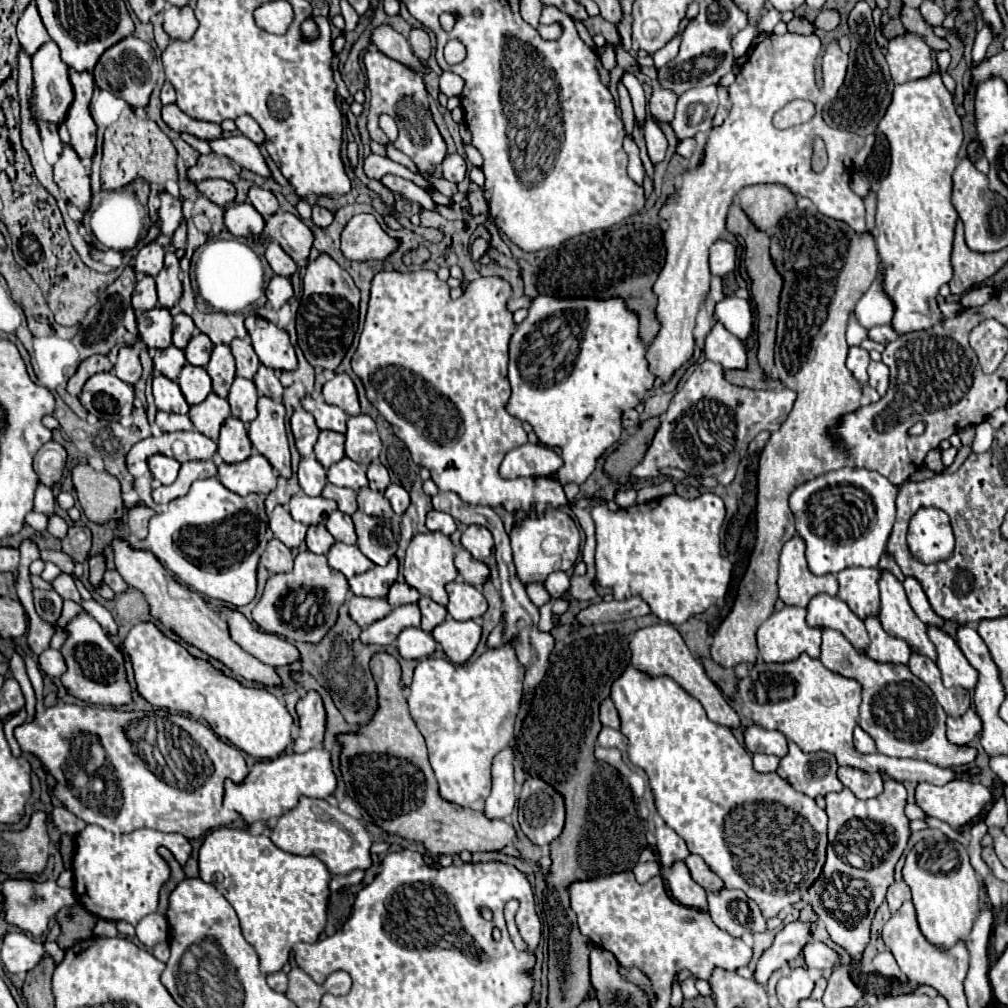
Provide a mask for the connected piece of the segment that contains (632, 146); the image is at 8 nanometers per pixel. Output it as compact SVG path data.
M631 134L625 136L623 148L625 148L627 154L629 154L629 176L631 176L637 184L641 184L641 182L643 182L643 176L645 176L645 170L643 170L643 164L641 164L641 160L639 160L639 148L637 148L637 144L635 144L635 140L633 140Z

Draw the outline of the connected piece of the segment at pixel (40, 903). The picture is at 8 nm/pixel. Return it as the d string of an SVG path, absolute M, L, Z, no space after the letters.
M7 878L7 880L3 880L1 882L1 896L3 896L3 920L25 930L25 932L31 932L33 936L43 936L47 932L49 920L61 908L77 902L75 892L71 888L61 888L53 880L37 882L37 880L29 880L29 878L23 878L23 880Z

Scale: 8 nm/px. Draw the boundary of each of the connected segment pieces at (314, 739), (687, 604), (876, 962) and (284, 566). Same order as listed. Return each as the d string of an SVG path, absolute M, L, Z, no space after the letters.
M309 690L295 706L299 716L299 736L293 740L293 752L307 752L321 746L325 732L323 700L317 692Z
M707 492L693 500L673 494L647 504L633 504L617 512L609 512L607 506L595 506L591 508L591 516L597 526L597 584L611 588L615 600L641 596L649 604L651 614L655 614L659 620L683 624L693 614L705 612L715 600L727 594L733 564L721 556L719 548L719 528L725 518L725 506L717 494Z
M889 950L877 954L877 956L873 958L873 966L875 966L875 970L877 970L881 976L897 978L897 980L901 980L901 982L907 982L907 978L905 978L903 972L899 970L899 966L897 966L897 962L895 962L895 958L893 958L893 954L891 954Z
M273 538L273 540L267 542L265 552L261 554L261 564L271 574L275 574L275 572L289 572L293 568L293 554L291 554L291 550L283 542L277 542L277 538Z

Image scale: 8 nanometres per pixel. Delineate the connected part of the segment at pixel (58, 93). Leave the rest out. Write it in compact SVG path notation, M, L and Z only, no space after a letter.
M49 40L33 54L33 118L39 122L59 124L65 120L67 108L73 102L69 68L61 62L57 44Z

